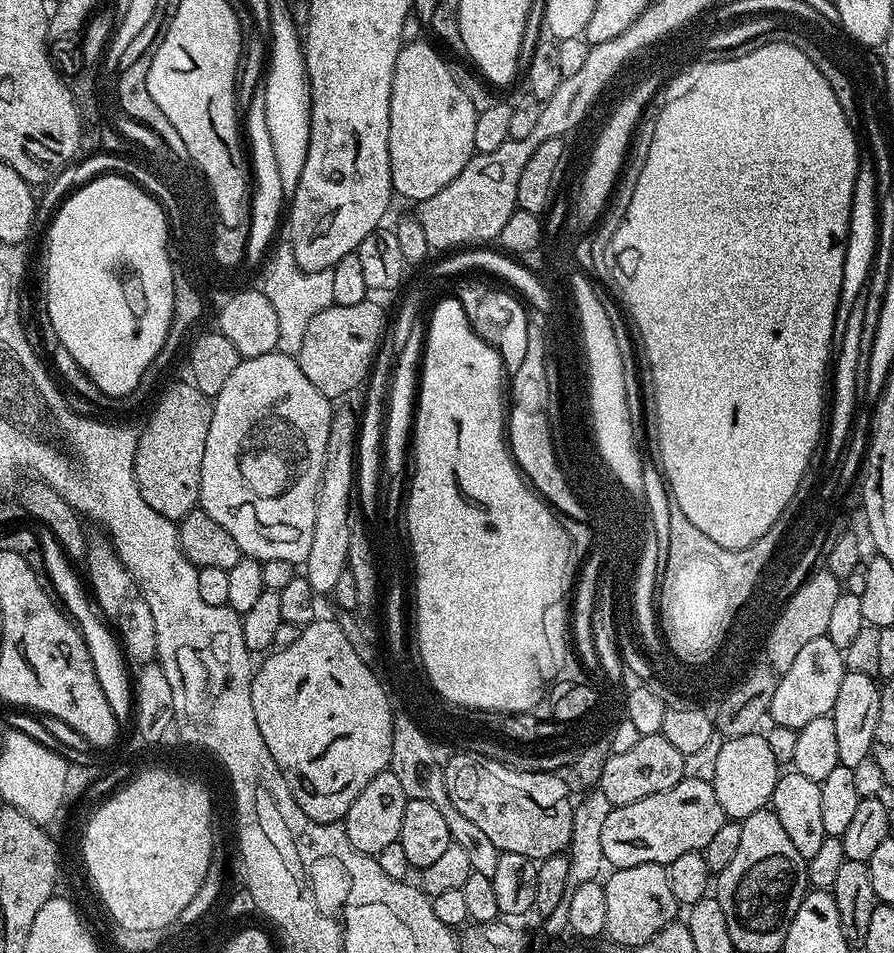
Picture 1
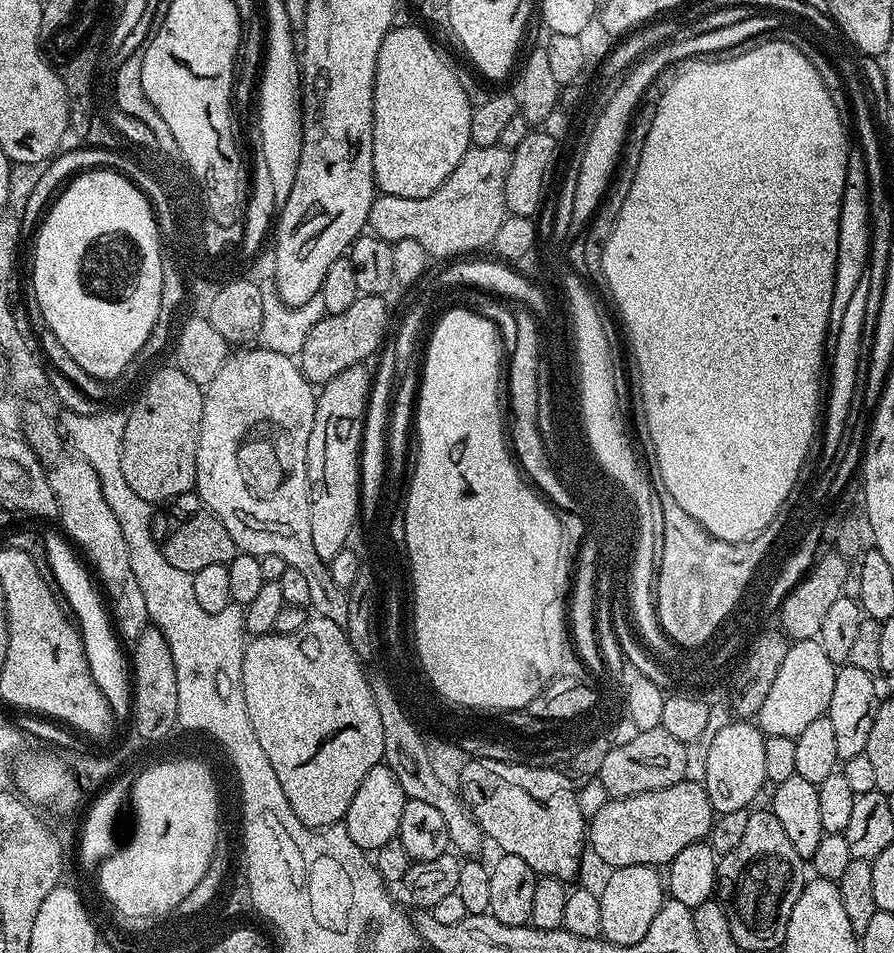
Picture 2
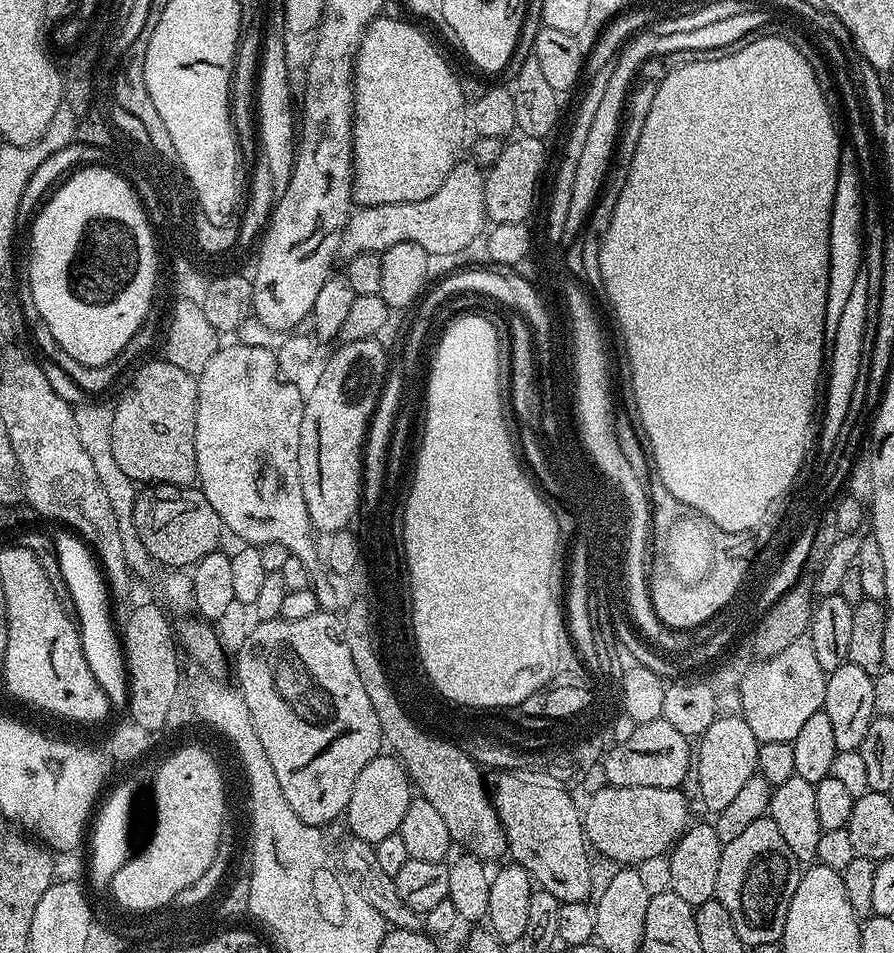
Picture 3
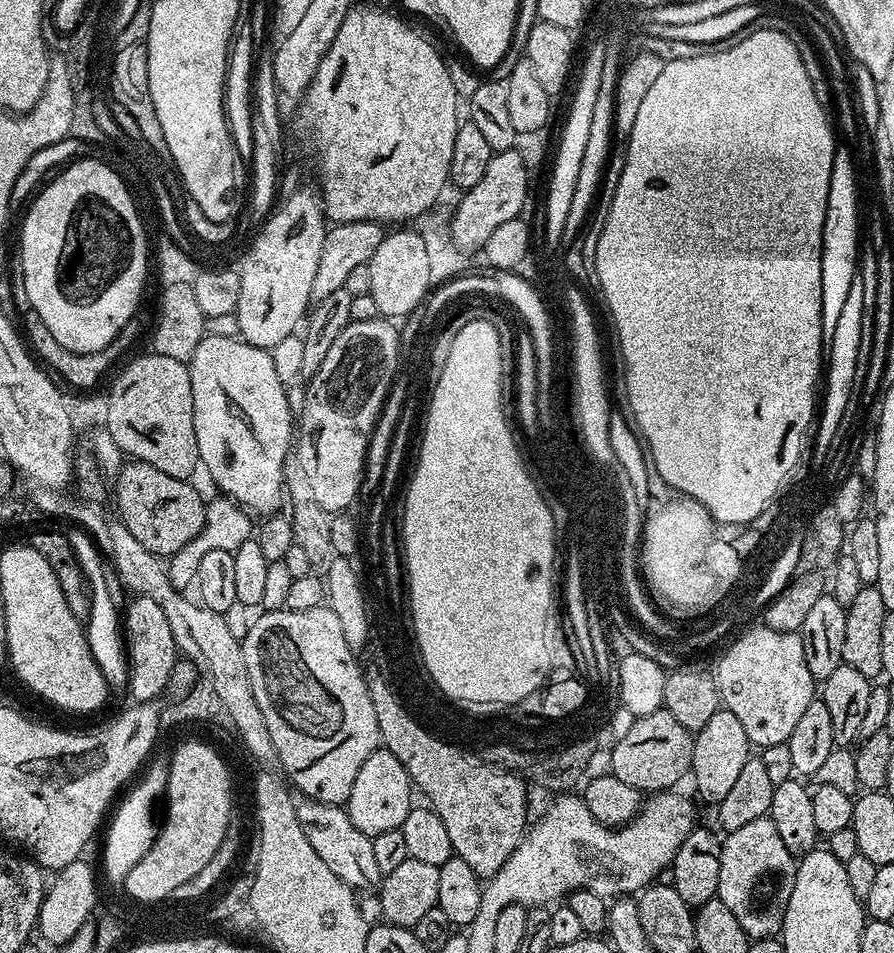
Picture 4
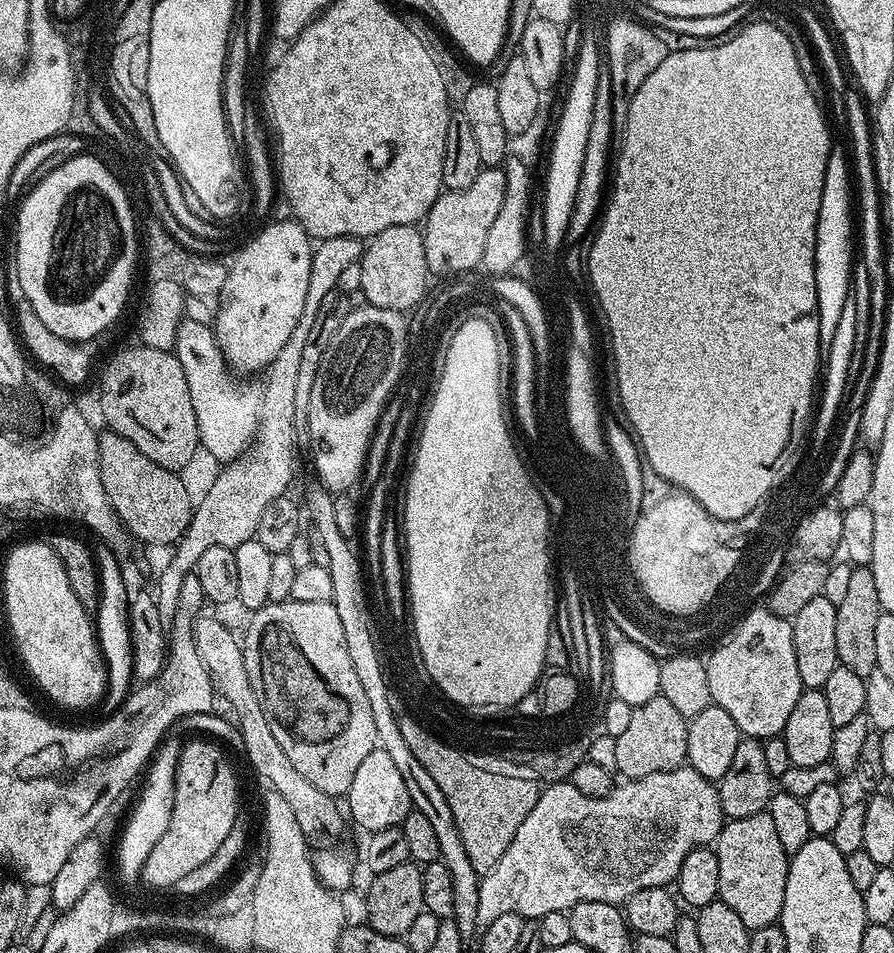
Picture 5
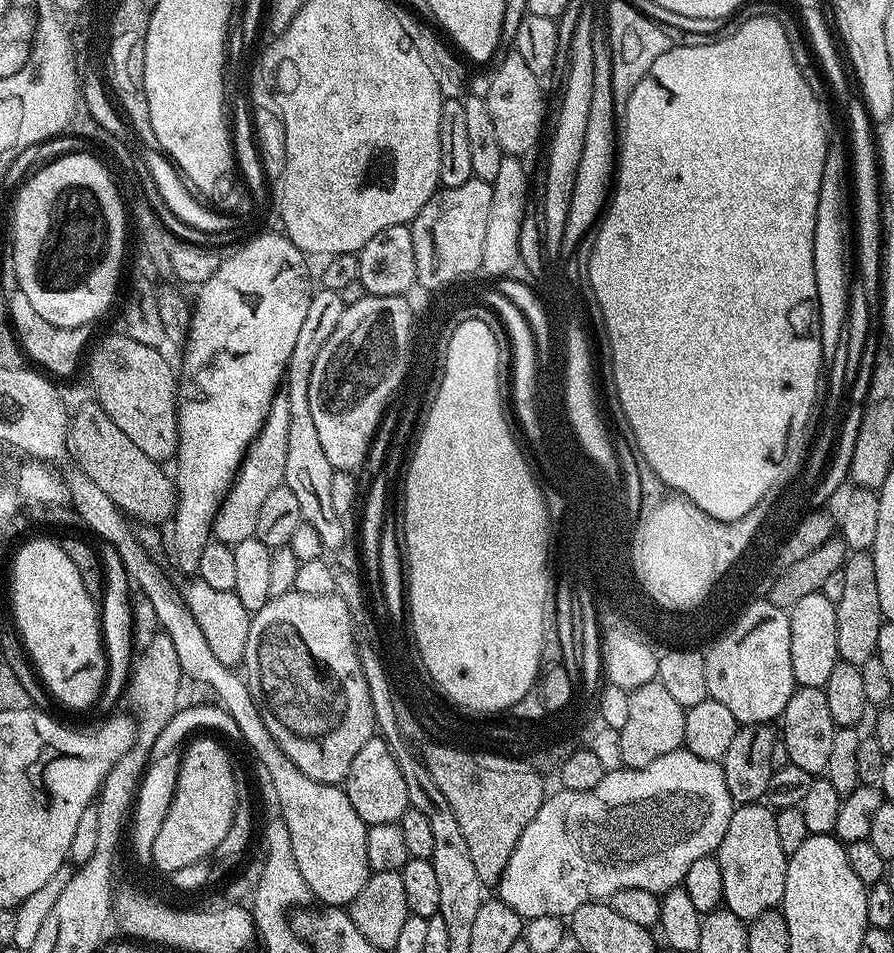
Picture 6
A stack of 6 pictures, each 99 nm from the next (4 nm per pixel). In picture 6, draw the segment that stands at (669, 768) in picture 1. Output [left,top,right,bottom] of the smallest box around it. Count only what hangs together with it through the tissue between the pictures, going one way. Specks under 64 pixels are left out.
[620,679,686,768]

